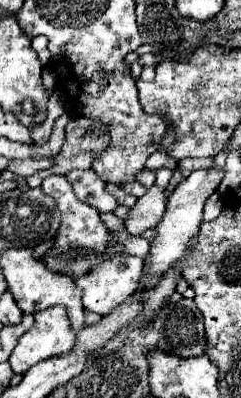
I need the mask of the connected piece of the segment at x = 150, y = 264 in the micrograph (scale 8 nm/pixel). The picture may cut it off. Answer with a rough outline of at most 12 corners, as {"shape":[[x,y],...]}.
{"shape":[[193,171],[167,199],[139,289],[159,285],[199,235],[223,171]]}

